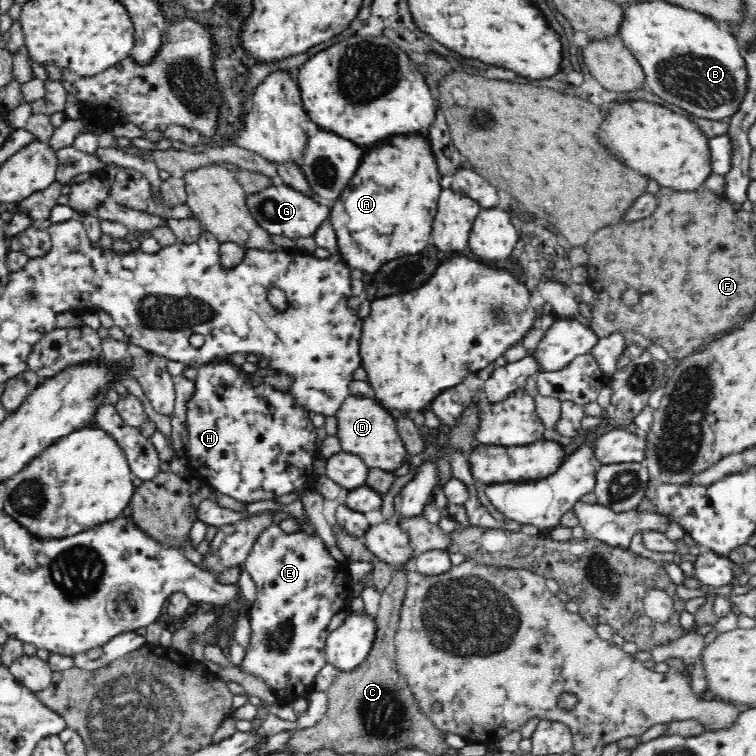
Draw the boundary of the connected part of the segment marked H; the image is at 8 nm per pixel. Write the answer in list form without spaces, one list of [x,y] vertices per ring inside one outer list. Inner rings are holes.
[[[226,360],[205,364],[198,368],[195,391],[187,404],[188,444],[184,456],[189,469],[212,489],[245,504],[292,494],[317,478],[314,468],[317,433],[308,415],[294,406],[290,393],[257,381]]]

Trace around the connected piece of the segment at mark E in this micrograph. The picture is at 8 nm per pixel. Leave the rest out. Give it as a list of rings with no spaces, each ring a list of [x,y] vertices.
[[[268,524],[242,564],[257,586],[257,599],[248,614],[252,644],[242,667],[264,677],[276,691],[278,702],[285,705],[314,691],[313,679],[327,664],[322,650],[330,619],[348,608],[351,599],[346,563],[336,560],[326,546],[317,531],[316,535],[285,533],[280,525]]]

